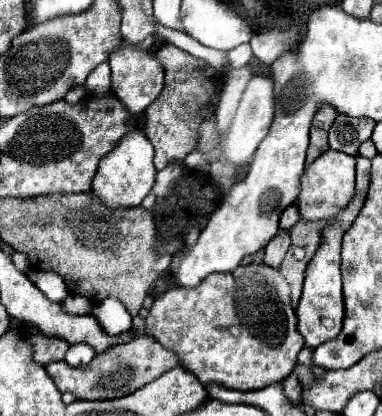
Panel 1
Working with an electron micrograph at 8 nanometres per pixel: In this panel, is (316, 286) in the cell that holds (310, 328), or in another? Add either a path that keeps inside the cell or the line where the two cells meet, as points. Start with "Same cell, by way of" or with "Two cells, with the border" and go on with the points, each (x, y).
Same cell, by way of (304, 305)

